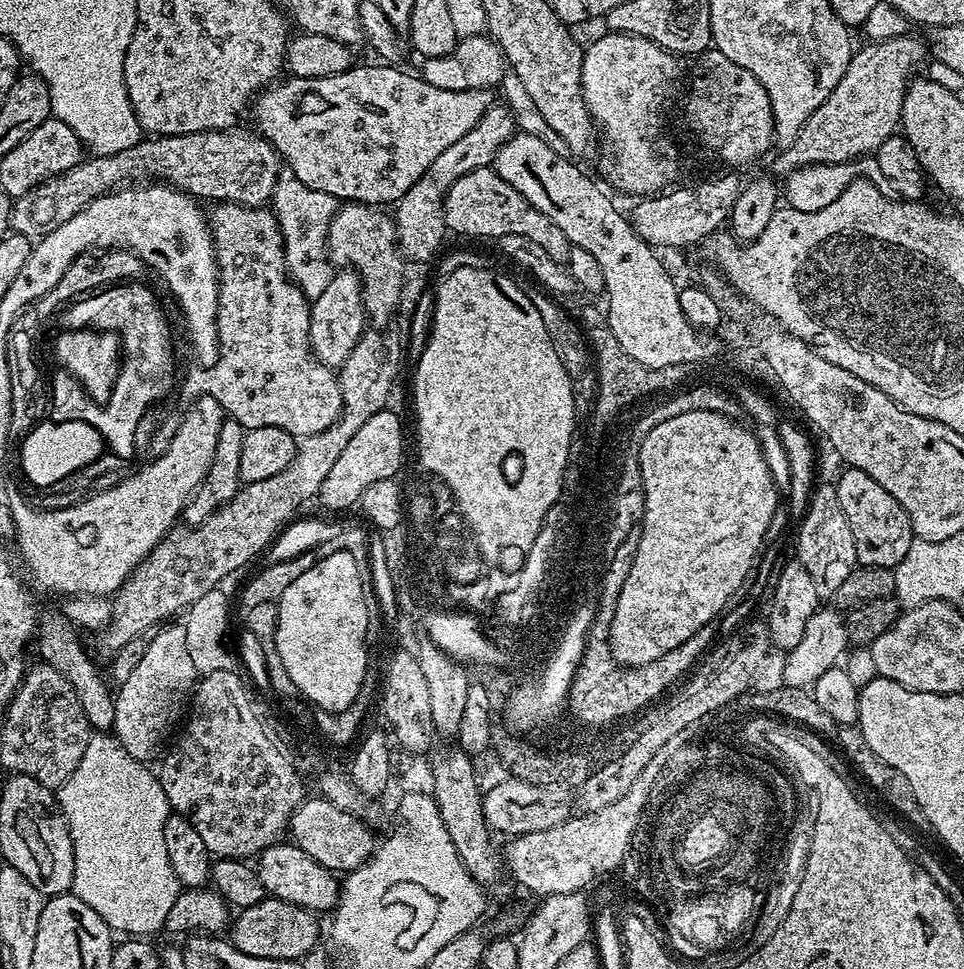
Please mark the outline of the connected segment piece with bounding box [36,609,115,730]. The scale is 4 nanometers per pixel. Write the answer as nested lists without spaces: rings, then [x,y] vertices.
[[[50,611],[41,615],[37,623],[36,643],[40,658],[50,664],[72,684],[72,691],[78,697],[89,725],[96,730],[108,730],[115,722],[115,699],[109,694],[106,685],[100,681],[100,674],[87,652],[84,650],[77,627],[63,614],[63,611]]]

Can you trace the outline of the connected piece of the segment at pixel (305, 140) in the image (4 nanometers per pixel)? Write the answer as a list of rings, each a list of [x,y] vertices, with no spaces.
[[[375,63],[365,68],[354,66],[330,78],[292,76],[281,79],[255,97],[255,127],[307,188],[330,194],[338,202],[392,206],[422,174],[426,174],[434,158],[438,158],[446,146],[454,146],[462,134],[483,118],[486,110],[493,107],[494,100],[487,88],[438,89],[419,75],[411,76],[400,68],[392,68],[396,66]]]

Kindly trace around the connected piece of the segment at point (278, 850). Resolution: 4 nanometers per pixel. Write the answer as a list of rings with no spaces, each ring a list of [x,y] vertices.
[[[281,842],[270,846],[264,852],[260,853],[258,859],[255,861],[254,867],[258,878],[262,878],[262,886],[269,897],[277,900],[285,900],[294,906],[308,908],[317,914],[323,914],[323,912],[331,913],[339,901],[342,887],[341,881],[337,879],[331,870],[323,868],[318,862],[314,862],[310,858],[310,854],[303,852],[297,844]]]

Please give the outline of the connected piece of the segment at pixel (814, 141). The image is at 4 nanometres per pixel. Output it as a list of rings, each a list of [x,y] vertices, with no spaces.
[[[912,34],[892,36],[888,40],[877,40],[865,43],[865,48],[857,47],[852,53],[852,60],[848,69],[842,74],[838,86],[830,90],[830,98],[806,118],[804,129],[799,136],[783,149],[784,153],[776,160],[776,168],[781,174],[789,174],[796,168],[806,167],[808,164],[844,164],[869,154],[880,152],[880,147],[887,140],[893,139],[900,128],[900,115],[904,91],[908,89],[913,79],[912,67],[924,56],[924,48],[912,37]]]

